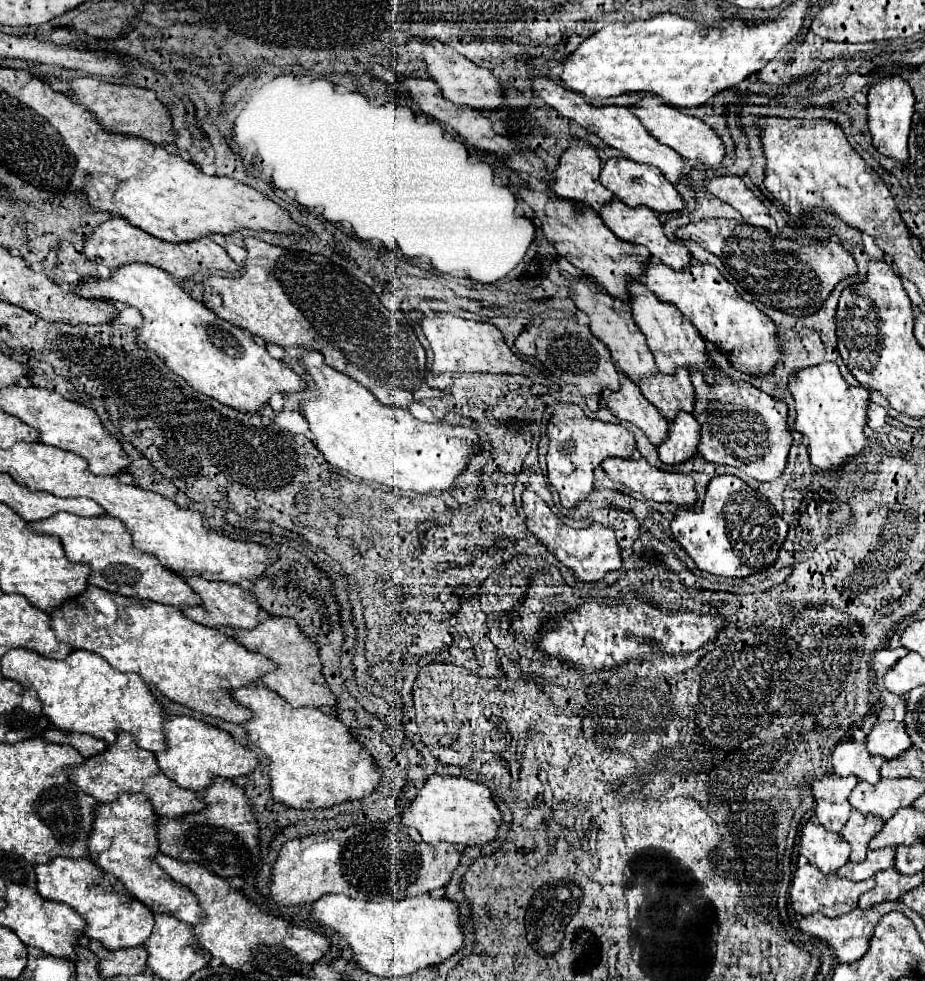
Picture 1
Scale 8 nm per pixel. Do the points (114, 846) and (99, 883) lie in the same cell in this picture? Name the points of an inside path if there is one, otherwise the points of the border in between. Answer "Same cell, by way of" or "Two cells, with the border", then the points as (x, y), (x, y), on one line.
Two cells, with the border (88, 857), (104, 873), (112, 874), (112, 877), (115, 877), (116, 881), (123, 885), (123, 888), (130, 894), (130, 897), (142, 902), (154, 914)

